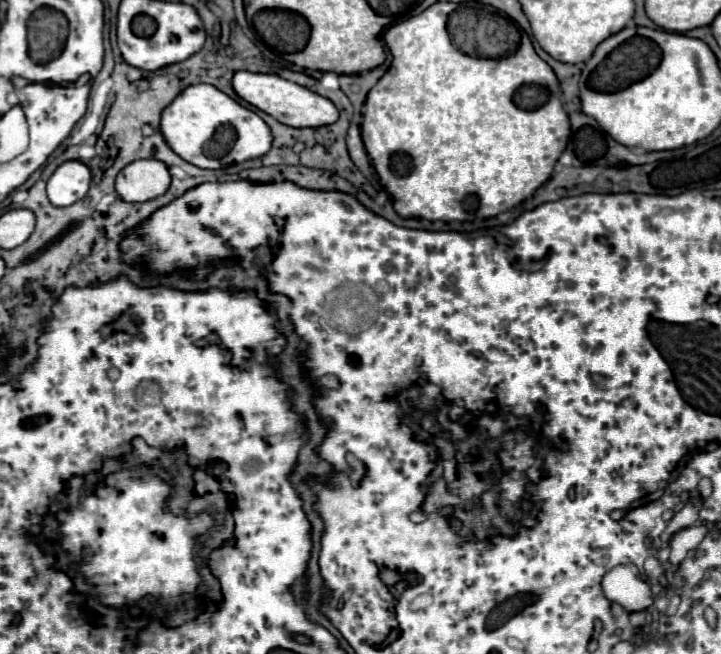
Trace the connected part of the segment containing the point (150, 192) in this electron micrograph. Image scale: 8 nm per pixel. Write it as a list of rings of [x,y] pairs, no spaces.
[[[140,159],[126,165],[116,177],[116,193],[130,203],[150,201],[170,187],[170,171],[158,159]]]

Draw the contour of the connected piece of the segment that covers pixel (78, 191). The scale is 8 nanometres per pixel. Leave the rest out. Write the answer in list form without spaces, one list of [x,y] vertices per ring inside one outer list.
[[[64,161],[48,181],[48,199],[56,207],[68,207],[86,197],[90,169],[80,161]]]

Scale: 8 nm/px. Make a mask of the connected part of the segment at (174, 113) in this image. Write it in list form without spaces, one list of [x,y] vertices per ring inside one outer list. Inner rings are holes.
[[[206,83],[188,85],[174,97],[174,101],[162,111],[160,131],[176,155],[202,169],[220,169],[262,157],[272,145],[268,125],[254,111],[242,107],[232,97]]]

